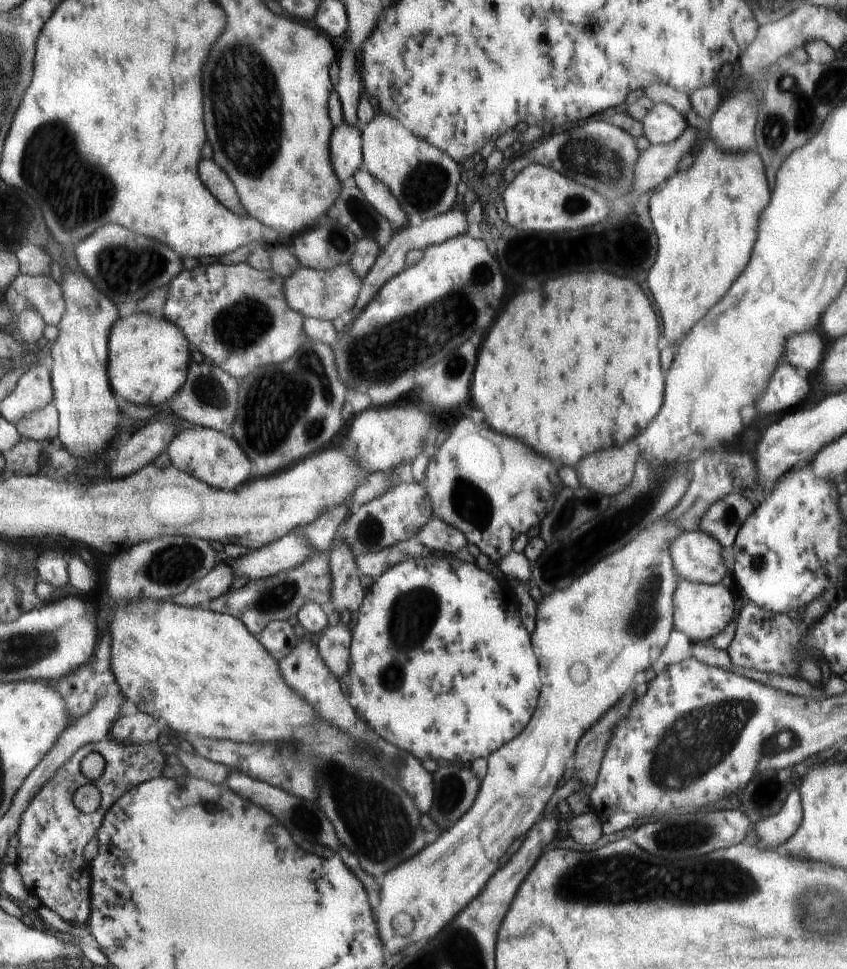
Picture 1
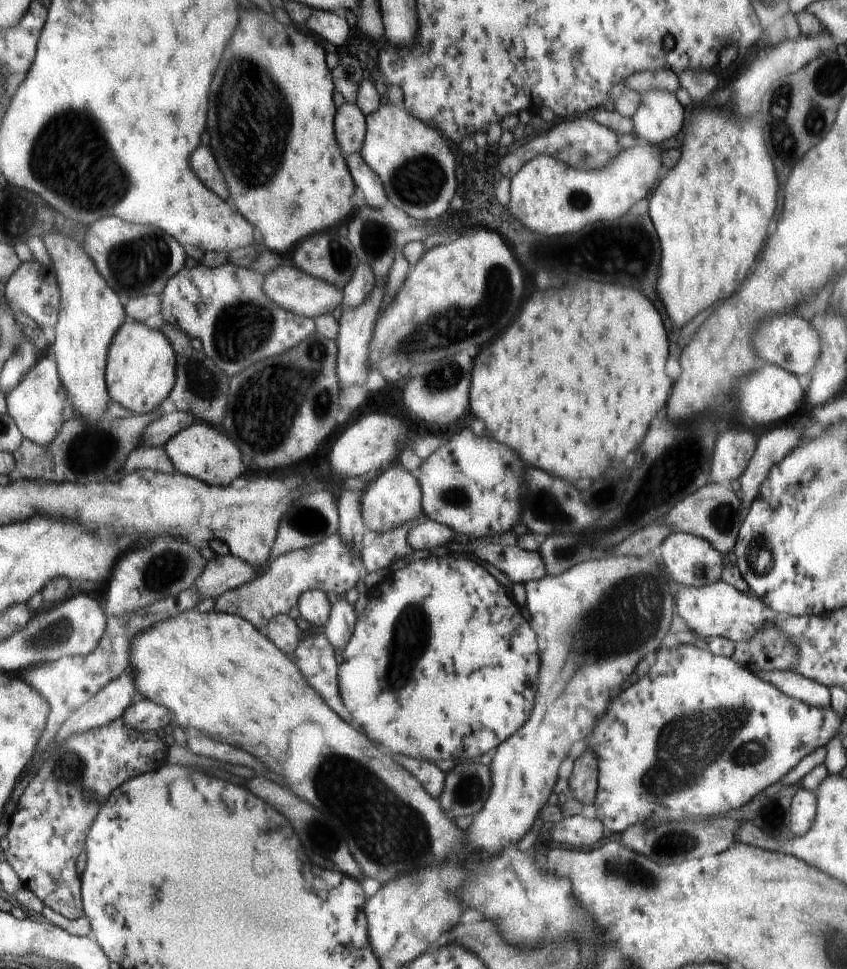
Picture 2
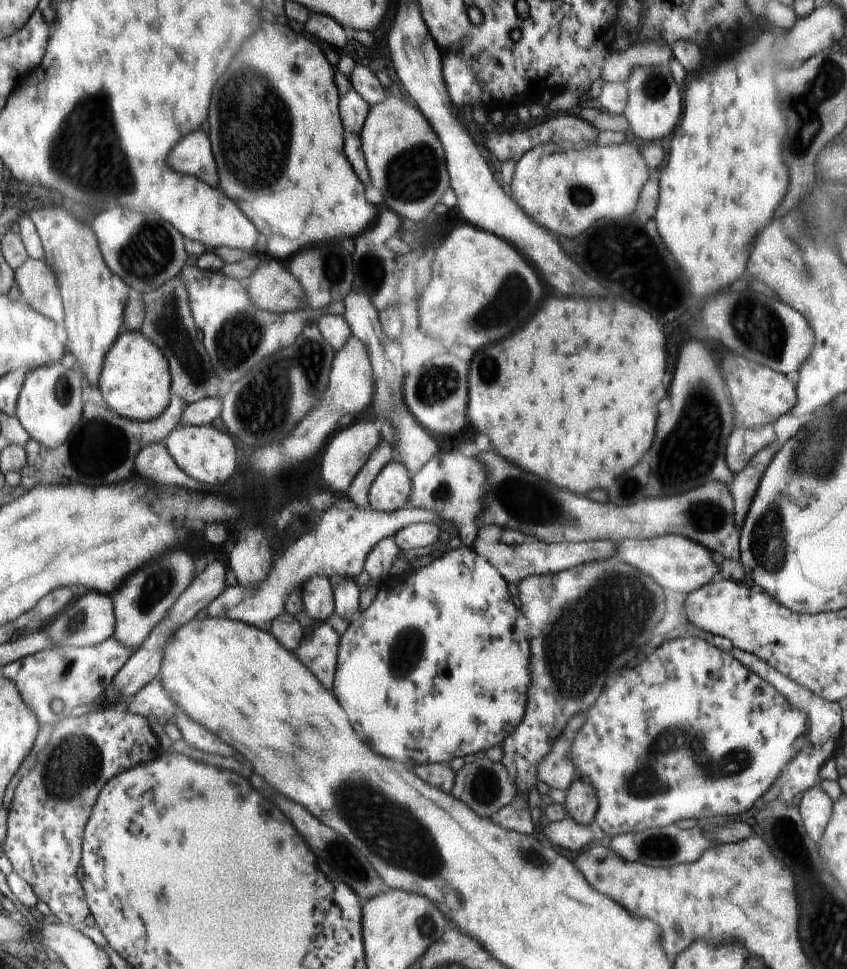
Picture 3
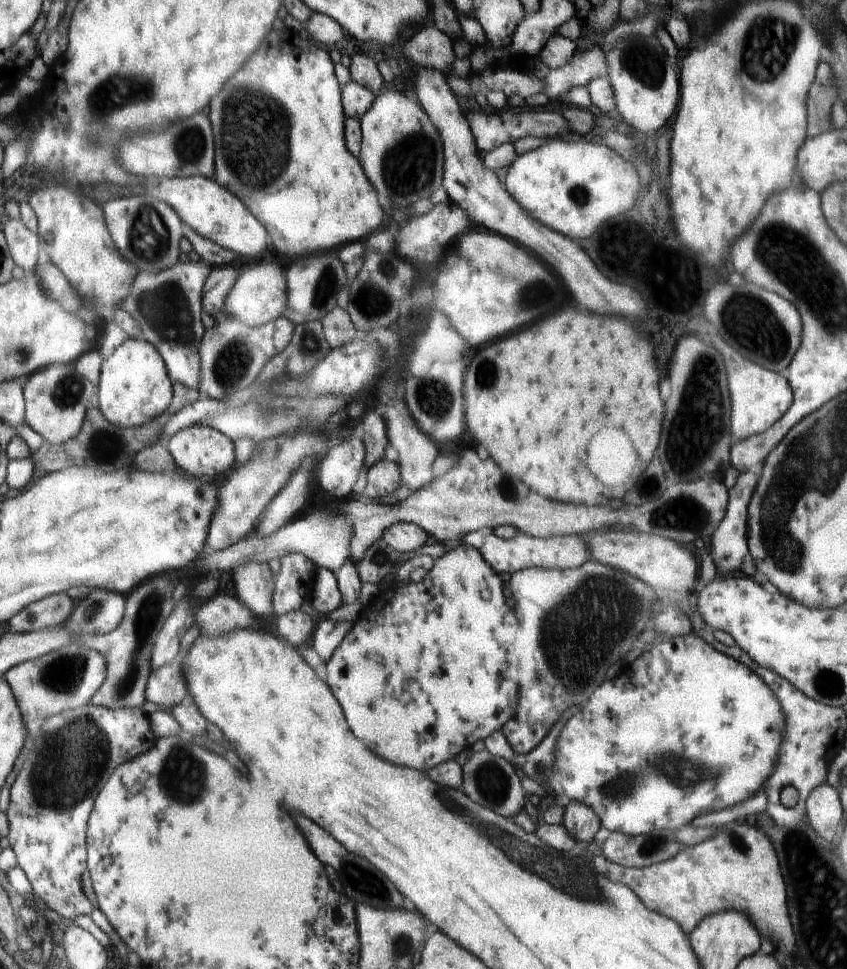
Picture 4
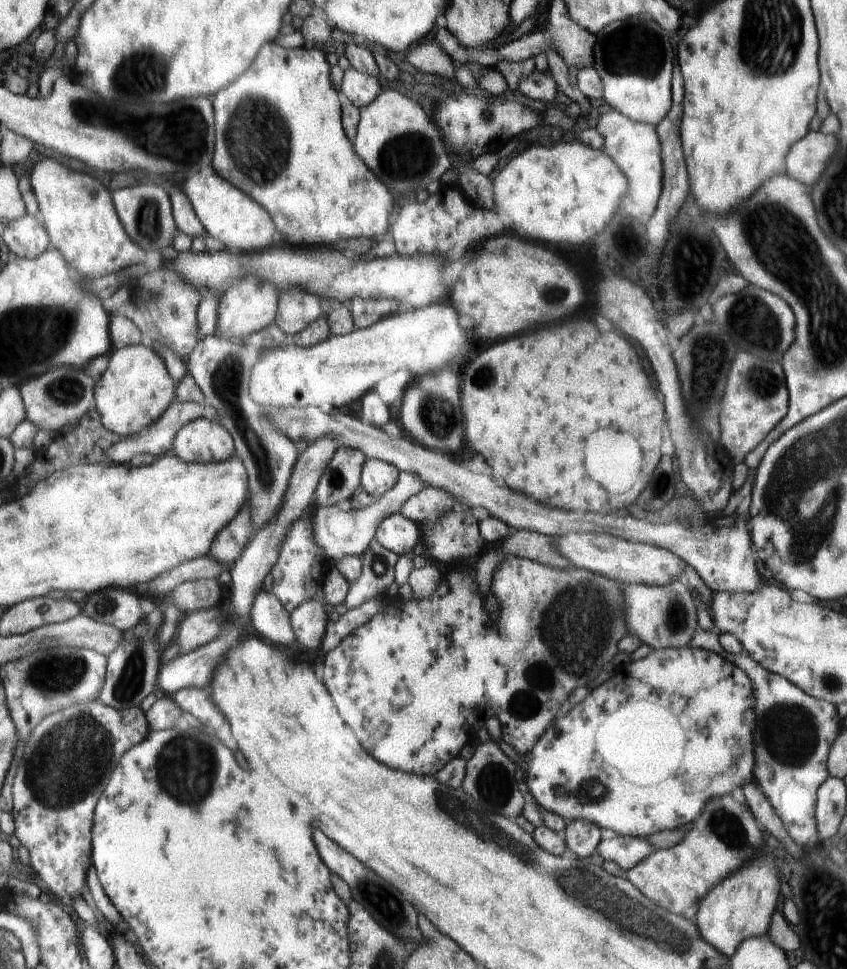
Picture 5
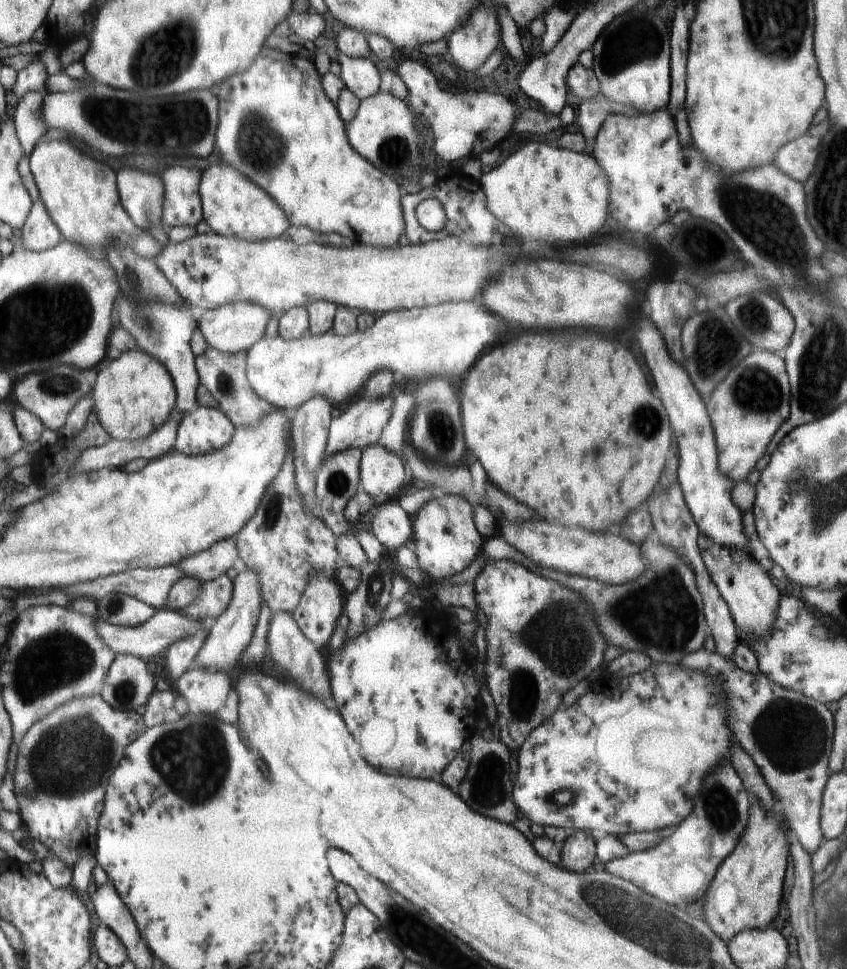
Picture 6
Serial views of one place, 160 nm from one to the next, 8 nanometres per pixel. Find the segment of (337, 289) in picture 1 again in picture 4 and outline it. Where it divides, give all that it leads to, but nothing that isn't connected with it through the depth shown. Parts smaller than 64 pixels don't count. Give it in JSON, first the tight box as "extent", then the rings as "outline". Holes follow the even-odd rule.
{"extent":[225,264,286,326],"outline":[[[256,264],[240,271],[234,287],[228,292],[225,309],[236,320],[249,326],[262,326],[272,320],[285,316],[286,308],[286,280],[282,270],[276,264]]]}

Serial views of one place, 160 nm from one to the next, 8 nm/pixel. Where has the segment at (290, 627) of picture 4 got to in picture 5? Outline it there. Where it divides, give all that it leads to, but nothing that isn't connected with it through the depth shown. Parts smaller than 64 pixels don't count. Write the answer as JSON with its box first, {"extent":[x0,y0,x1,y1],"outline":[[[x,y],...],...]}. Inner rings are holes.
{"extent":[290,596,329,652],"outline":[[[319,596],[303,602],[296,611],[290,614],[296,642],[310,650],[317,650],[317,652],[320,651],[321,638],[329,622],[322,607],[324,604],[323,598]]]}

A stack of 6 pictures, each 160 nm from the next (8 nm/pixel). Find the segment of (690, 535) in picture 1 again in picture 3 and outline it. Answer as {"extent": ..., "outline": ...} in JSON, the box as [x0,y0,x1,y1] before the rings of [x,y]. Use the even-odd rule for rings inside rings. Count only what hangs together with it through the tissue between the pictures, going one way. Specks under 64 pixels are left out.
{"extent":[618,535,719,594],"outline":[[[662,535],[649,539],[624,539],[620,541],[618,556],[629,564],[636,567],[643,573],[657,581],[662,588],[667,588],[674,592],[684,592],[690,594],[699,588],[712,583],[714,574],[719,574],[716,562],[712,560],[710,552],[705,545],[699,545],[697,541],[680,535]]]}

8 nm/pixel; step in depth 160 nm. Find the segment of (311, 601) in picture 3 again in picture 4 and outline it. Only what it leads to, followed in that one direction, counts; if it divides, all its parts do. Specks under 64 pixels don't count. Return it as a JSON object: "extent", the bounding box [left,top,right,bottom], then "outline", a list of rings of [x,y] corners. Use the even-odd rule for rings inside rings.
{"extent":[311,567,342,614],"outline":[[[317,567],[317,584],[311,604],[320,614],[329,614],[342,605],[336,576],[330,570]]]}

